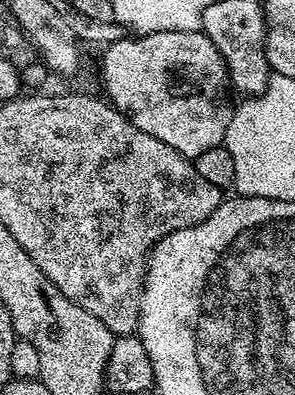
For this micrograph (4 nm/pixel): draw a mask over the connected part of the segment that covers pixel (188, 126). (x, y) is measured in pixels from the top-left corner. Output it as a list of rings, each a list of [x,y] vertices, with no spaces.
[[[201,30],[148,32],[134,39],[138,40],[123,38],[103,51],[106,53],[102,56],[102,84],[106,87],[105,95],[109,103],[124,113],[144,134],[160,138],[160,142],[172,146],[172,150],[187,158],[204,154],[204,150],[223,147],[230,125],[232,103],[228,91],[231,87],[230,71],[220,50],[216,50],[216,46]]]

